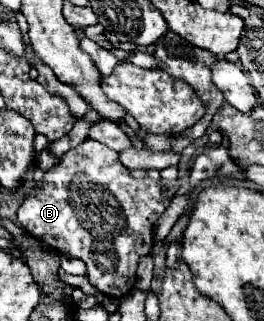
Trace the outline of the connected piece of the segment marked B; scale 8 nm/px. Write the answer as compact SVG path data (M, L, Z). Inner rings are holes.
M88 138L76 148L72 148L70 152L62 154L60 162L44 172L42 184L34 186L28 198L18 208L18 222L28 234L32 234L42 244L54 248L64 256L84 260L88 266L88 280L94 288L98 288L106 296L122 298L134 290L138 260L140 256L152 252L154 224L168 208L178 188L178 184L166 184L166 186L168 186L168 194L164 194L158 184L146 186L144 182L136 180L130 174L130 170L120 162L118 152L106 148L106 144L98 140Z

